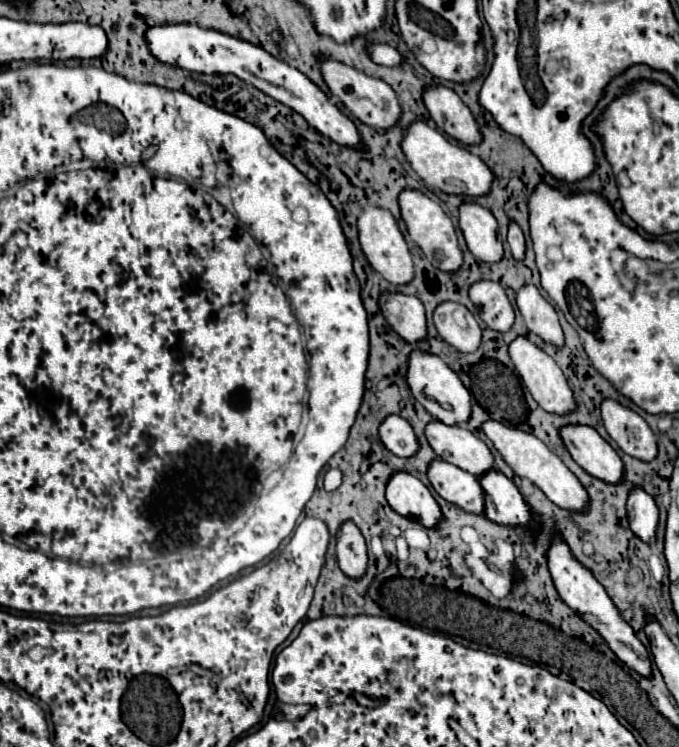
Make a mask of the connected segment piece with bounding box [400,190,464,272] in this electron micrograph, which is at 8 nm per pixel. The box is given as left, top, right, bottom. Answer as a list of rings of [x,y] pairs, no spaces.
[[[404,190],[400,194],[400,208],[402,208],[402,218],[406,222],[406,228],[410,232],[410,238],[422,248],[430,264],[442,272],[456,272],[464,264],[464,256],[458,244],[458,236],[454,230],[452,220],[446,216],[446,212],[428,196],[416,190]]]

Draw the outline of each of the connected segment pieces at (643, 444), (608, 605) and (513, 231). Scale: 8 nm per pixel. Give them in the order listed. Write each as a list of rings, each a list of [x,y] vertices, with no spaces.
[[[614,400],[602,402],[602,420],[610,438],[622,452],[642,462],[652,462],[658,456],[658,440],[652,428],[636,412]]]
[[[560,534],[554,536],[552,546],[548,550],[548,568],[554,580],[554,586],[560,594],[560,598],[584,620],[588,622],[610,646],[610,650],[632,670],[636,670],[640,676],[644,678],[652,678],[652,662],[648,656],[648,650],[644,648],[644,644],[638,640],[636,632],[632,630],[632,626],[622,618],[622,614],[618,612],[618,608],[614,606],[614,602],[610,600],[610,596],[606,594],[606,590],[602,588],[602,584],[598,584],[598,580],[592,576],[592,572],[588,568],[584,568],[582,564],[578,564],[578,560],[574,560],[574,556],[570,554],[570,548],[566,546],[566,542],[562,540]]]
[[[512,222],[510,228],[508,228],[508,244],[510,244],[514,260],[524,260],[524,256],[526,256],[526,238],[524,238],[524,232],[520,230],[520,226],[516,222]]]

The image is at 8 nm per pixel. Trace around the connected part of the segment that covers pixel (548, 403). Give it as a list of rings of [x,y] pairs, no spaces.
[[[520,336],[510,344],[510,358],[512,358],[512,364],[514,364],[522,384],[546,412],[564,416],[564,414],[570,414],[578,408],[574,394],[572,394],[572,388],[568,386],[568,380],[564,378],[560,366],[546,352],[542,352],[538,346],[534,346],[528,338]]]

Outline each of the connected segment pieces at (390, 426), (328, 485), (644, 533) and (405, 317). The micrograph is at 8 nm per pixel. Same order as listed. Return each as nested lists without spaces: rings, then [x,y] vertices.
[[[394,414],[380,424],[380,440],[392,454],[400,458],[410,458],[420,450],[420,444],[412,426],[404,418]]]
[[[330,469],[324,476],[324,490],[336,490],[342,482],[342,472],[339,469]]]
[[[634,488],[628,498],[628,520],[632,532],[646,544],[656,542],[658,530],[658,508],[654,498],[642,488]]]
[[[382,294],[380,308],[388,324],[394,328],[406,342],[416,344],[426,340],[426,312],[422,302],[416,296],[406,294]]]

